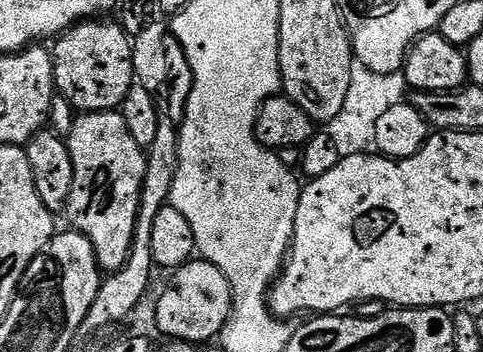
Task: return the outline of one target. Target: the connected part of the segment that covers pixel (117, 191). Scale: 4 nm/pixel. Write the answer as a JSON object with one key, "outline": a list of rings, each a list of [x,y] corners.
{"outline":[[[119,111],[76,116],[66,142],[73,159],[73,191],[66,212],[71,213],[75,224],[72,226],[93,243],[100,270],[110,275],[129,259],[145,183],[147,154],[144,146],[129,135],[129,127],[125,127]]]}

